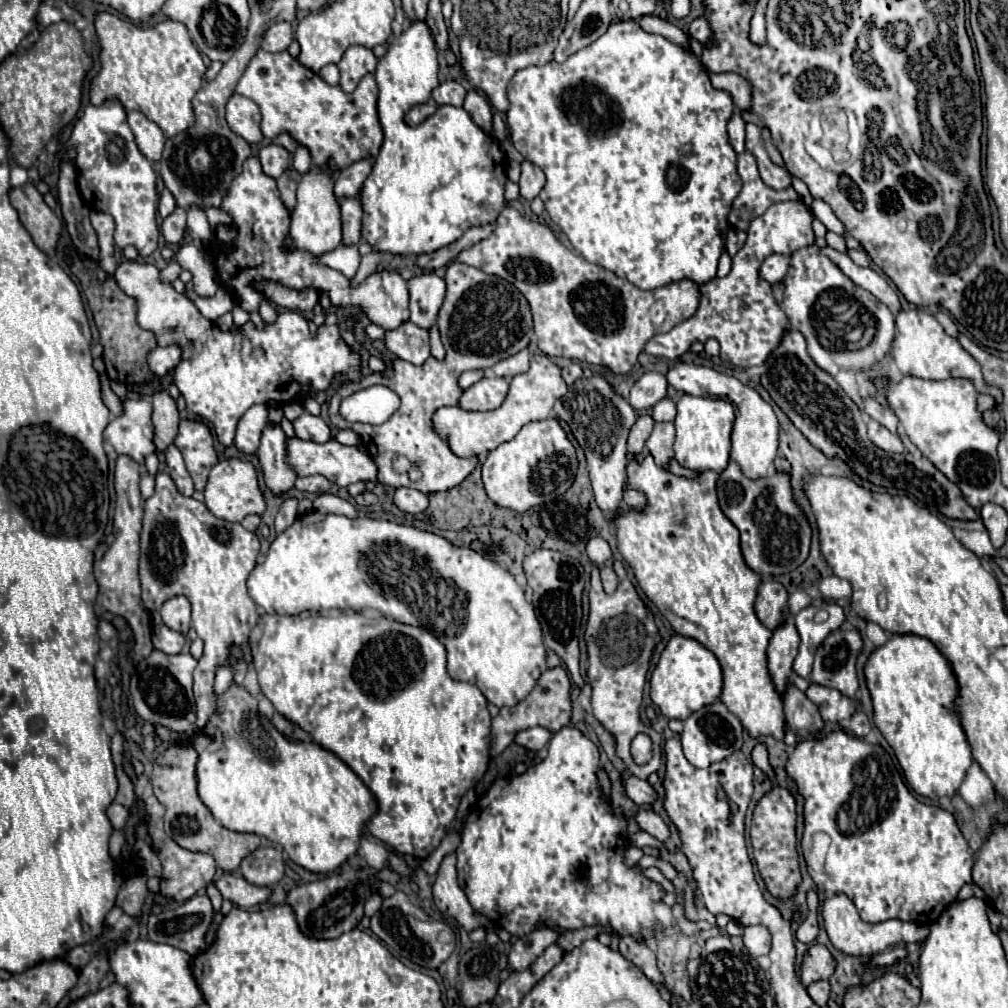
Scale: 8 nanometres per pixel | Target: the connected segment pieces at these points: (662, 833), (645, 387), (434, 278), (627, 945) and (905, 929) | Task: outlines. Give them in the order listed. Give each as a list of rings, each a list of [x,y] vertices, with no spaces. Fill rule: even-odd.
[[[639,808],[637,814],[635,814],[635,822],[639,824],[641,830],[645,830],[647,834],[655,836],[657,840],[665,842],[669,838],[669,828],[667,824],[663,822],[661,816],[657,816],[651,808]]]
[[[647,372],[643,374],[635,386],[631,388],[631,398],[629,404],[637,410],[649,410],[653,408],[659,400],[667,396],[667,378],[659,372]]]
[[[435,272],[415,276],[409,280],[409,296],[409,320],[425,330],[437,326],[437,316],[445,300],[445,280]]]
[[[623,936],[621,942],[619,942],[619,952],[631,960],[635,966],[639,966],[643,970],[643,974],[653,980],[655,984],[665,984],[659,968],[657,968],[657,962],[655,962],[655,954],[653,950],[645,944],[645,942],[639,942],[637,936]]]
[[[833,894],[825,900],[823,904],[823,920],[825,920],[825,930],[829,934],[831,944],[851,956],[873,956],[879,954],[883,950],[887,950],[889,946],[899,946],[899,944],[921,944],[927,934],[929,928],[921,924],[913,924],[913,922],[901,922],[901,920],[885,920],[879,924],[869,924],[863,922],[855,904],[845,896],[845,894]]]

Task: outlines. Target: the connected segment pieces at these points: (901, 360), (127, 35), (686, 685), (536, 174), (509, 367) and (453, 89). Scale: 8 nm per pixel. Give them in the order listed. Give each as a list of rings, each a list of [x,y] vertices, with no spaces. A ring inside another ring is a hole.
[[[919,308],[901,310],[897,316],[897,334],[893,340],[893,360],[901,374],[905,376],[917,376],[923,380],[945,380],[949,376],[953,378],[967,378],[975,384],[977,392],[985,392],[995,396],[997,404],[1001,404],[1001,390],[997,386],[991,386],[981,372],[981,364],[961,348],[961,344],[945,334],[943,326],[937,322],[935,316],[927,314]]]
[[[103,12],[95,20],[101,44],[101,70],[91,82],[91,104],[119,100],[125,110],[139,110],[155,122],[165,138],[173,138],[195,124],[193,96],[205,84],[207,66],[181,22],[161,22],[153,28],[139,28],[129,20]]]
[[[671,636],[667,642],[657,668],[651,674],[651,700],[667,718],[685,720],[693,710],[715,702],[721,694],[721,666],[713,652],[709,652],[703,644],[687,636]]]
[[[523,162],[521,164],[521,180],[519,180],[519,188],[521,188],[521,196],[525,200],[533,200],[535,196],[539,196],[539,192],[545,186],[545,174],[533,166],[531,162]]]
[[[525,348],[525,350],[521,350],[521,352],[517,352],[517,354],[513,354],[513,356],[505,358],[505,360],[501,360],[501,362],[497,362],[497,364],[493,366],[493,372],[495,372],[497,376],[503,376],[503,378],[513,378],[513,376],[523,374],[525,370],[529,370],[529,358],[531,358],[531,354],[529,354],[529,350]]]
[[[451,80],[451,82],[443,82],[443,84],[439,84],[439,86],[433,90],[433,100],[435,100],[439,106],[441,106],[441,104],[463,106],[463,102],[465,102],[465,94],[467,94],[467,90],[465,90],[459,82]]]

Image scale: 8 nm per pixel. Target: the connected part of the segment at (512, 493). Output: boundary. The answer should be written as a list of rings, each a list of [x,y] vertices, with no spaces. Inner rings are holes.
[[[547,418],[525,424],[513,440],[503,442],[489,452],[483,464],[483,484],[487,496],[497,506],[505,506],[515,512],[527,512],[529,508],[543,504],[547,498],[565,494],[575,480],[577,468],[579,462],[575,446],[569,442],[559,420]]]

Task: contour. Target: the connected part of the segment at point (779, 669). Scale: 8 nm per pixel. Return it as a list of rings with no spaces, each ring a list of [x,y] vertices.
[[[785,620],[773,630],[773,636],[767,648],[769,674],[773,676],[773,682],[781,694],[785,690],[785,682],[789,680],[789,674],[793,672],[791,666],[797,656],[797,648],[799,648],[797,628],[791,620]]]

